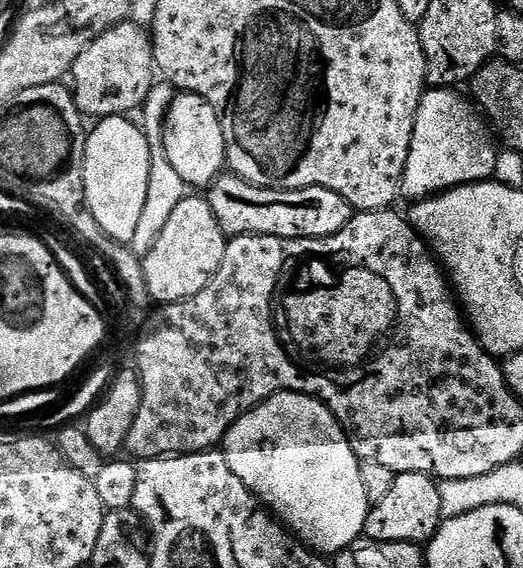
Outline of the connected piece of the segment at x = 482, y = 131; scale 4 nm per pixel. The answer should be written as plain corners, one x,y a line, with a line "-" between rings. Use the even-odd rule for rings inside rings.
433,87
421,96
411,135
411,147
407,155
407,167
401,176
401,193
404,196
413,197
409,199
424,199
443,193
447,189
455,189
458,185
475,185
478,181
487,181
493,177
498,146
482,114
468,100
466,101
449,87

